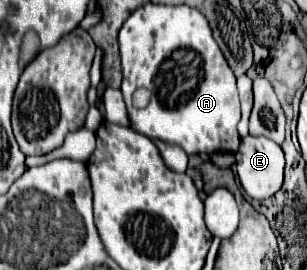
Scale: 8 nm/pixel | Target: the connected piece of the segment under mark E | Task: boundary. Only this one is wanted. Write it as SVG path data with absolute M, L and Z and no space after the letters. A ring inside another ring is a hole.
M247 135L237 151L237 177L245 193L253 199L273 197L283 183L283 151L265 137Z

